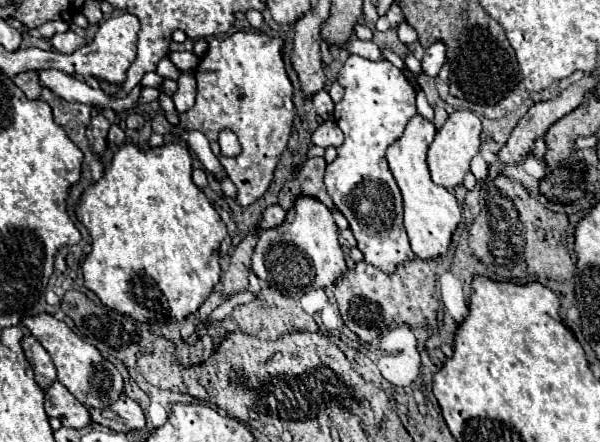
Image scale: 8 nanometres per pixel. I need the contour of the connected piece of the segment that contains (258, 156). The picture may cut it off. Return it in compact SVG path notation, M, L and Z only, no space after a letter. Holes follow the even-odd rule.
M235 32L233 36L213 38L209 42L207 54L201 58L201 62L197 66L195 106L179 116L181 128L203 132L209 138L211 150L215 152L215 156L219 158L219 162L223 164L223 168L227 170L229 178L233 180L233 184L237 188L235 202L239 206L249 206L267 192L267 188L273 180L273 170L275 170L275 166L281 158L281 152L285 150L289 134L291 134L295 104L293 104L293 84L287 76L285 62L283 62L283 48L285 48L285 42L281 38L269 38L261 32ZM225 128L233 130L241 142L241 154L237 158L225 158L219 152L217 136Z

